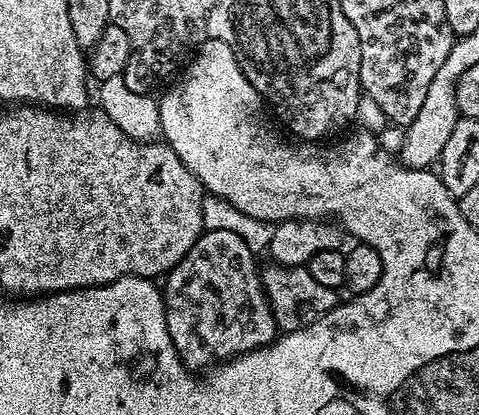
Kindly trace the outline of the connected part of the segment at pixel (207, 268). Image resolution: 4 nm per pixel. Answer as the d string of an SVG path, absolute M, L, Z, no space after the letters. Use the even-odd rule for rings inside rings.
M205 229L194 247L190 247L190 251L186 251L181 261L163 278L164 314L170 339L178 351L181 363L189 371L207 370L217 363L261 349L276 340L278 326L268 296L264 294L264 285L260 282L261 270L256 269L255 260L257 258L252 249L246 247L246 243L242 243L241 237L234 235L234 231Z

